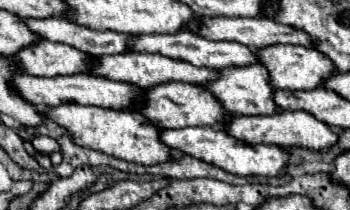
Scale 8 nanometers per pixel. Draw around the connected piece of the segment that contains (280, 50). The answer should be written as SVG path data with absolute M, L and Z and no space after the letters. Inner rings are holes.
M274 44L260 50L254 50L258 64L268 70L268 80L274 88L286 90L314 90L320 86L320 80L334 74L332 62L326 56L320 56L314 48L306 46L292 46L292 44Z

